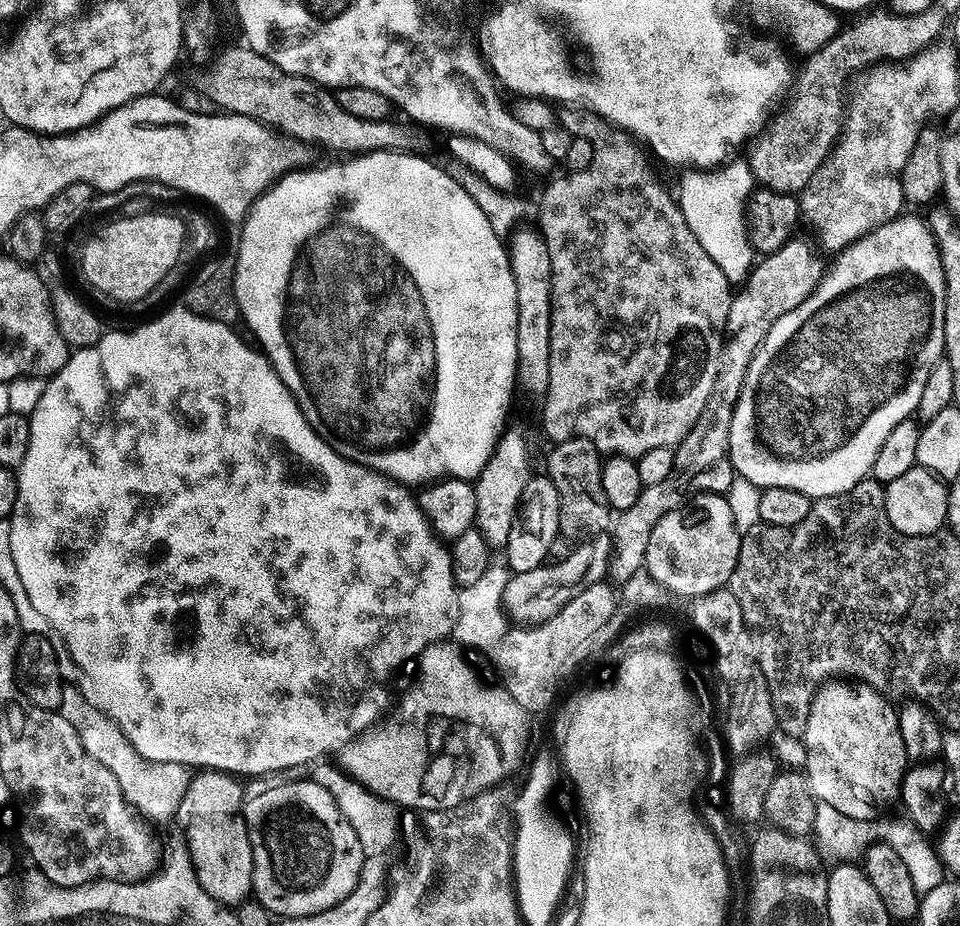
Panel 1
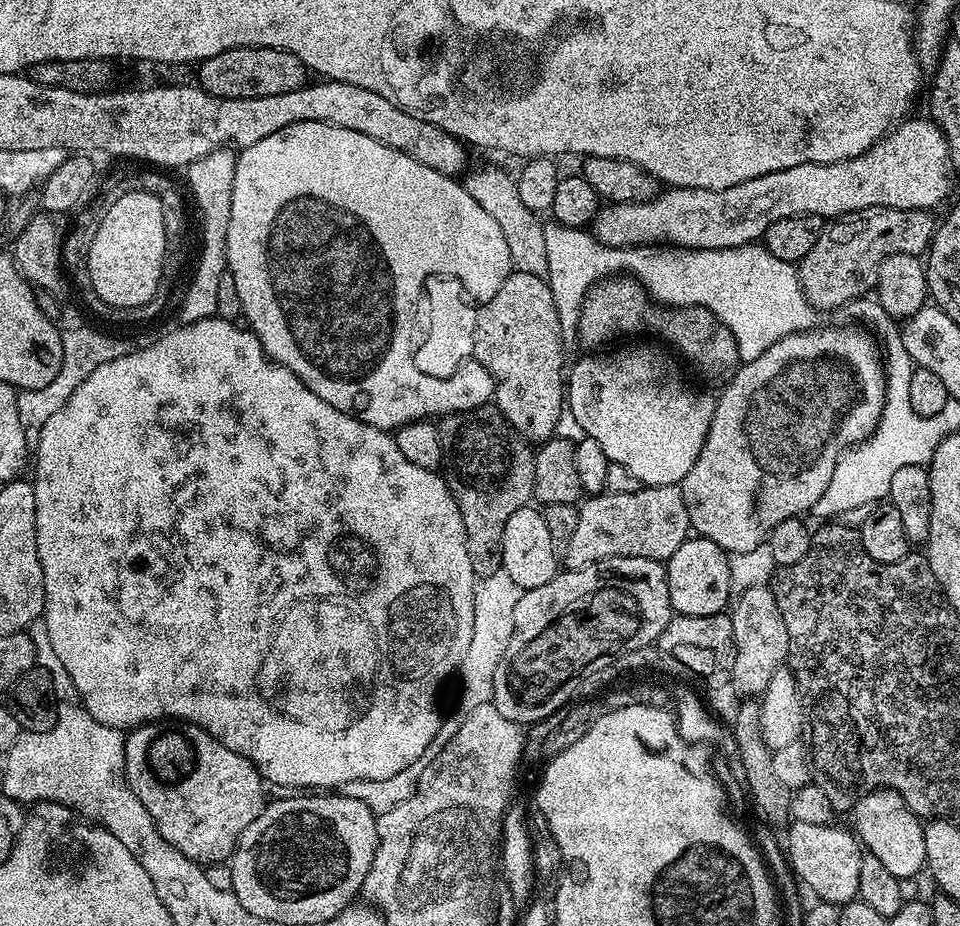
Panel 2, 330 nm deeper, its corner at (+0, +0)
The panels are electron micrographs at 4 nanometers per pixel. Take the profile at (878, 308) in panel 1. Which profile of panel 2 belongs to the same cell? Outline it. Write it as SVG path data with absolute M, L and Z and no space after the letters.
M823 326L809 328L807 332L791 332L789 336L774 342L774 346L758 354L758 358L741 363L736 373L723 385L724 393L716 396L714 418L710 422L702 454L698 454L698 462L690 466L690 474L686 474L686 478L682 481L688 523L695 535L705 536L710 542L722 546L727 553L753 551L758 545L767 541L770 530L774 530L778 522L786 522L786 518L803 517L811 513L814 502L822 498L822 490L826 490L830 474L834 474L834 466L840 460L840 455L872 435L884 409L884 397L888 390L886 364L882 359L882 352L876 349L876 344L872 341L873 333L869 332L863 332L860 328L823 328Z

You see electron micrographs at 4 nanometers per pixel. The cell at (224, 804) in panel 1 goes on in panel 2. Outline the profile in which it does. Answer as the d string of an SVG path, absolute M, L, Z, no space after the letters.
M153 722L131 729L124 741L124 773L130 790L134 790L150 818L154 818L158 834L201 866L225 863L235 852L246 826L266 807L266 784L260 771L245 756L230 750L197 724Z

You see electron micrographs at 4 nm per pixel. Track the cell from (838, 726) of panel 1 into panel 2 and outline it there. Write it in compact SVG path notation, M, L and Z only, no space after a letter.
M875 788L873 792L868 792L852 809L851 819L856 819L855 835L858 837L861 845L866 849L867 855L878 858L878 862L886 865L886 870L894 874L899 880L910 880L919 877L919 872L925 871L928 859L926 858L926 838L924 837L924 824L921 817L915 816L906 806L906 802L900 797L899 792L893 788Z

